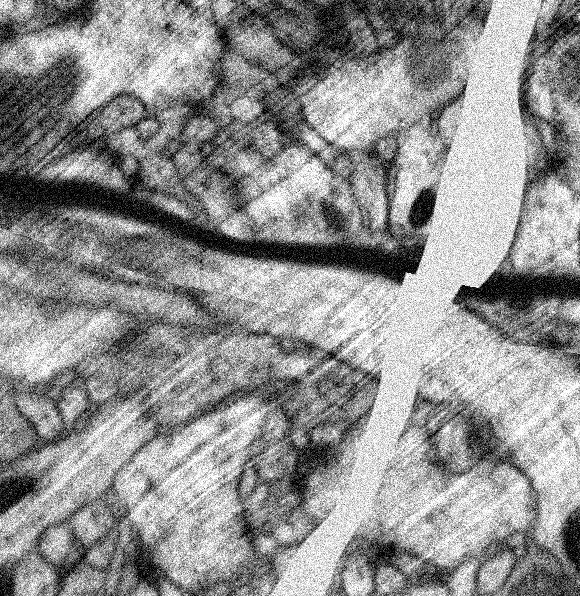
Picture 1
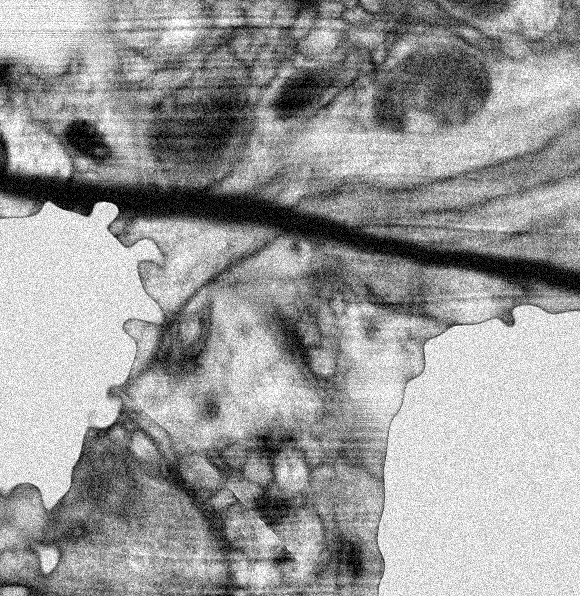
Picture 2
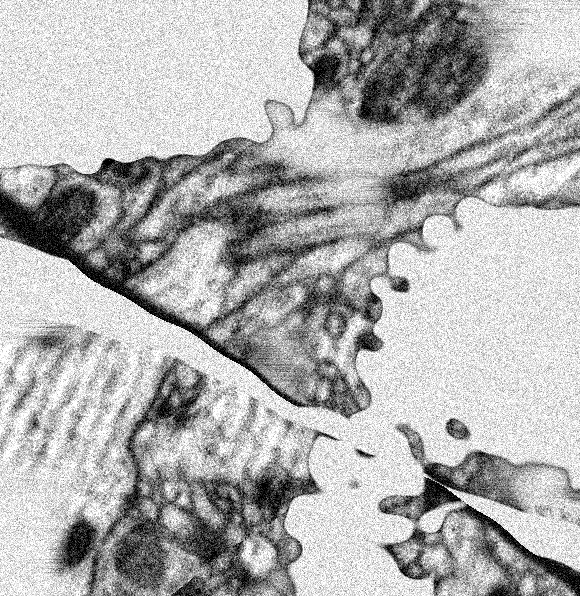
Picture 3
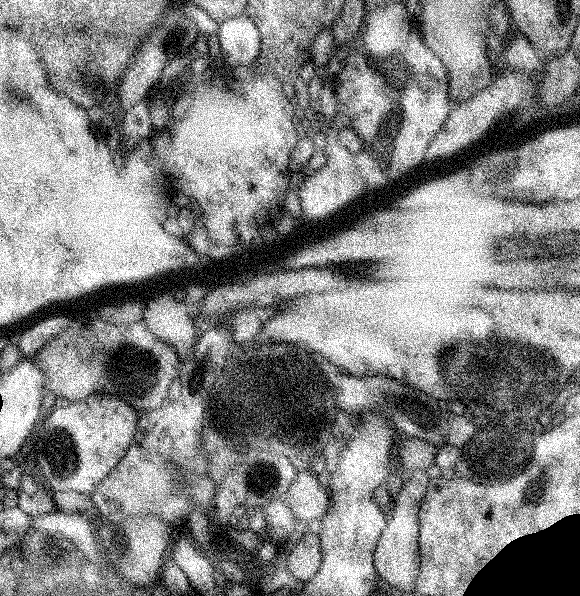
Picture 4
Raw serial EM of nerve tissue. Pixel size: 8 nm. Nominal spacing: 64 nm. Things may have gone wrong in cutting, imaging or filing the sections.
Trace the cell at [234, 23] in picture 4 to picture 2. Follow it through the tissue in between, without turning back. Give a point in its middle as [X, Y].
[287, 472]

